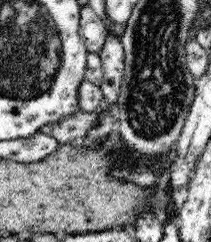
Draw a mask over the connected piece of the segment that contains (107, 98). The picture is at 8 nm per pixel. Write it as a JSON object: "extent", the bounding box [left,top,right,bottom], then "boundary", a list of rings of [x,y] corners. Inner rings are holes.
{"extent":[98,36,125,104],"boundary":[[[107,36],[106,44],[99,54],[103,63],[103,78],[98,84],[104,95],[103,101],[116,104],[122,84],[125,53],[119,36]]]}

